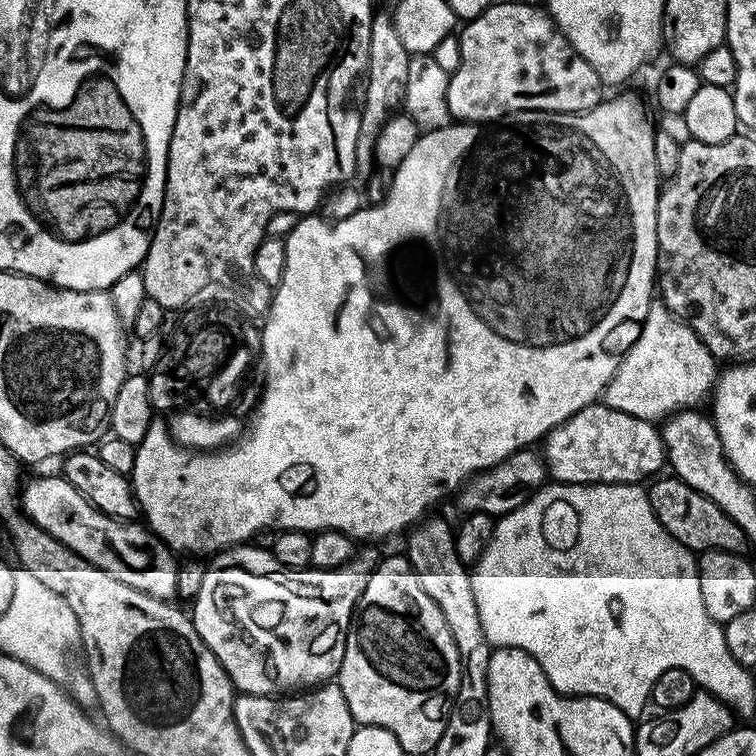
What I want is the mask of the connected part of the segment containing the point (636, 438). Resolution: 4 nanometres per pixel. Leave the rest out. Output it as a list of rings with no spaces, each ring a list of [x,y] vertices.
[[[603,402],[587,404],[544,437],[542,455],[548,466],[549,477],[561,484],[635,484],[655,477],[655,472],[665,467],[666,457],[660,428],[648,420],[651,419],[620,406],[609,406]]]

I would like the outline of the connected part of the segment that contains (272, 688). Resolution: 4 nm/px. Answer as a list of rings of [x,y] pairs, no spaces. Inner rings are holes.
[[[245,542],[237,544],[231,548],[225,548],[224,551],[215,553],[207,561],[204,577],[202,578],[202,590],[198,590],[196,599],[191,601],[190,615],[192,625],[198,630],[202,642],[218,658],[218,662],[224,668],[224,673],[232,679],[233,689],[249,696],[275,696],[277,694],[288,694],[293,690],[304,690],[309,686],[320,686],[325,682],[331,681],[339,673],[340,663],[344,657],[344,637],[348,634],[348,625],[351,624],[353,615],[356,611],[356,603],[366,590],[366,582],[369,574],[376,569],[378,555],[376,556],[375,547],[368,546],[365,552],[357,551],[347,564],[341,568],[287,568],[278,562],[278,558],[273,556],[267,547],[255,548],[255,543]]]

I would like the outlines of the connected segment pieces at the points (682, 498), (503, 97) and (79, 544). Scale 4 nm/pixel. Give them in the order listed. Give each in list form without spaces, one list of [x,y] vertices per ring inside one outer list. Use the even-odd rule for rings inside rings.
[[[675,478],[668,480],[657,479],[657,484],[649,483],[646,491],[650,498],[650,506],[654,506],[654,514],[658,522],[671,536],[682,546],[686,546],[693,554],[701,552],[713,552],[714,550],[726,550],[727,552],[743,553],[746,541],[738,522],[734,522],[722,509],[714,506],[706,494],[698,494],[686,482]],[[652,484],[652,485],[651,485]]]
[[[493,2],[485,12],[467,21],[464,29],[459,29],[460,61],[448,77],[448,109],[457,121],[480,126],[485,122],[503,121],[509,114],[590,112],[600,103],[602,85],[598,74],[594,74],[594,66],[570,46],[556,21],[540,8],[532,4]]]
[[[63,475],[36,476],[23,485],[19,493],[20,507],[25,516],[46,534],[61,540],[83,560],[106,570],[128,588],[144,592],[159,600],[171,601],[178,586],[178,556],[163,544],[147,526],[140,522],[119,520],[102,514]]]

